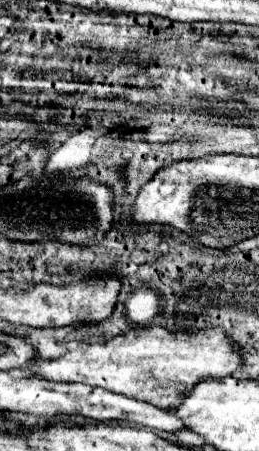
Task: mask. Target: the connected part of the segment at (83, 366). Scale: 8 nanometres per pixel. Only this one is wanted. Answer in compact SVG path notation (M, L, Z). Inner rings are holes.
M136 326L106 344L92 344L86 350L70 350L54 360L40 360L32 366L32 372L46 380L82 382L144 400L156 408L172 408L172 404L178 404L178 392L190 390L198 380L208 376L232 376L240 364L242 358L236 344L222 328L208 328L190 336L186 332L172 334L160 326Z

